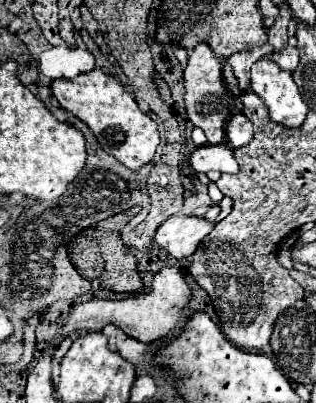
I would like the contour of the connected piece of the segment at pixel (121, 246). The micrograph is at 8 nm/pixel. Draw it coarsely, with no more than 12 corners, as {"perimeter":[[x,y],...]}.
{"perimeter":[[141,207],[113,215],[71,240],[85,279],[117,293],[143,291],[137,259],[119,231]]}

